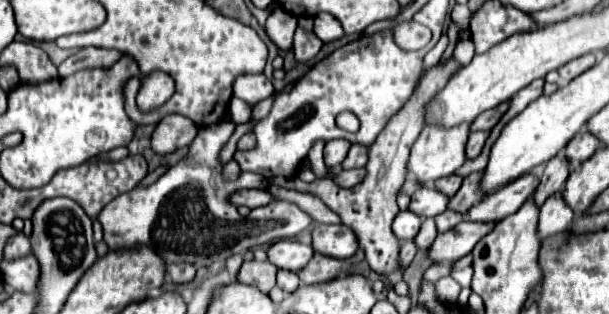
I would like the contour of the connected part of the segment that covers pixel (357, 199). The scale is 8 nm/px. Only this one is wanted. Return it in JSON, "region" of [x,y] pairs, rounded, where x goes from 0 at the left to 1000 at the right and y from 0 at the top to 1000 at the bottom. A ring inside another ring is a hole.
{"region":[[[741,185],[731,210],[711,210],[708,223],[701,223],[701,236],[691,248],[688,287],[635,389],[635,401],[626,414],[626,427],[616,439],[616,452],[604,475],[604,516],[599,529],[603,554],[593,586],[580,592],[576,605],[547,592],[544,573],[517,573],[514,586],[507,586],[507,611],[527,624],[530,643],[537,656],[544,656],[544,669],[550,669],[570,720],[580,720],[580,732],[589,758],[589,783],[596,783],[596,796],[599,796],[606,847],[622,873],[645,873],[652,854],[655,764],[645,745],[642,713],[655,675],[649,631],[668,567],[665,522],[668,522],[675,465],[685,446],[688,420],[695,414],[695,401],[688,401],[688,350],[695,350],[695,325],[701,325],[701,312],[708,312],[708,299],[714,299],[714,287],[721,287],[721,274],[727,274],[727,261],[734,255],[734,236],[741,236],[741,223],[750,223],[750,217],[754,217],[754,204]]]}

